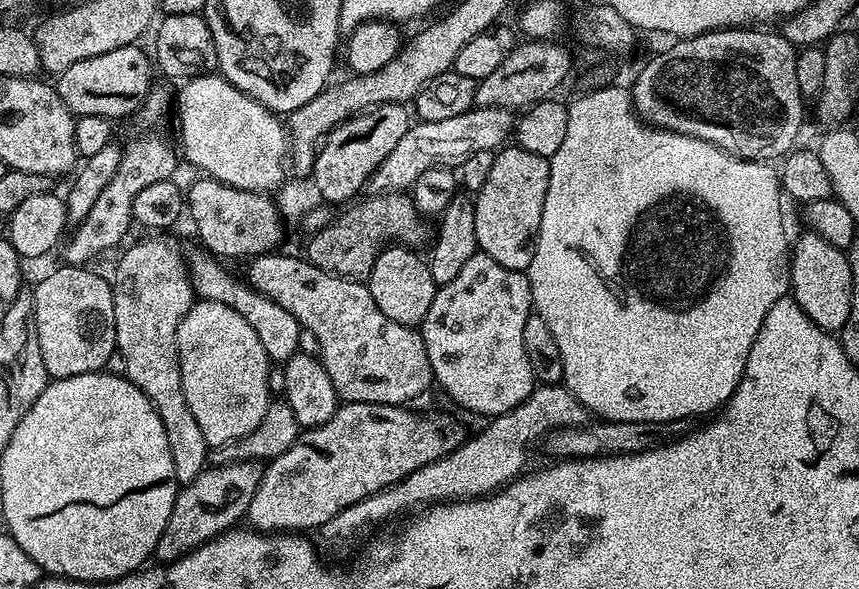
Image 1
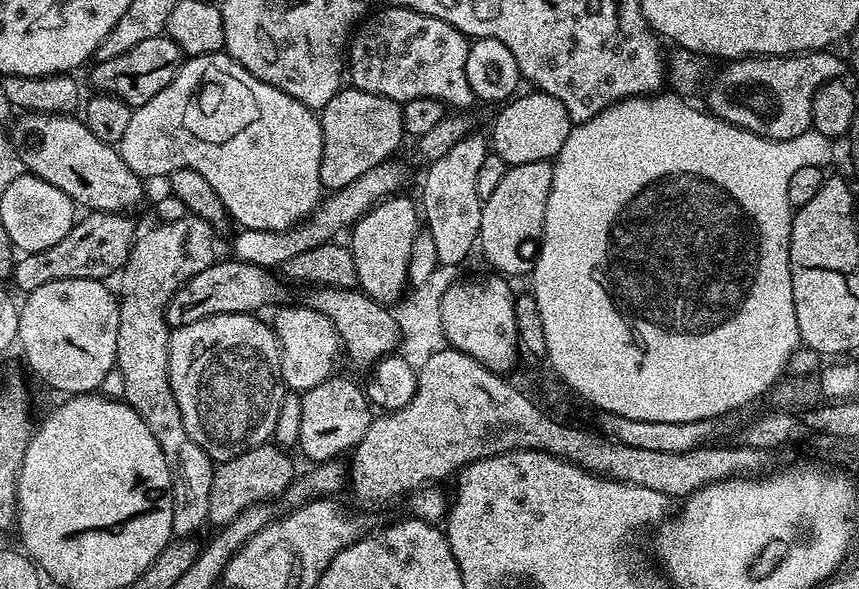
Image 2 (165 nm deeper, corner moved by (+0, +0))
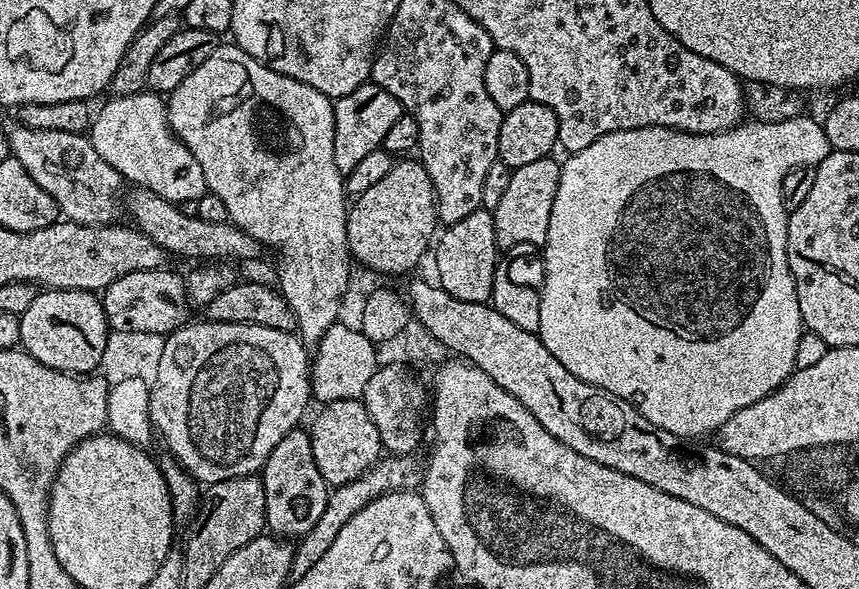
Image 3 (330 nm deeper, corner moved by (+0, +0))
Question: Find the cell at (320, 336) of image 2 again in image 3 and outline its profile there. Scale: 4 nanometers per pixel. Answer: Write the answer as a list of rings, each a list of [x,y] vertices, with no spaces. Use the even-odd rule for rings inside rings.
[[[339,323],[332,324],[330,330],[323,335],[316,345],[309,369],[309,387],[313,399],[325,404],[330,401],[355,400],[363,397],[366,384],[377,370],[377,347],[366,338],[357,327]]]

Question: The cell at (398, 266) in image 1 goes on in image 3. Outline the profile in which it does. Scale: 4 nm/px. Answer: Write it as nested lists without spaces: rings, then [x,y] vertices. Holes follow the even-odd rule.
[[[416,158],[397,159],[390,174],[386,174],[382,182],[374,182],[374,186],[370,186],[370,190],[366,190],[361,196],[355,197],[348,209],[346,238],[351,259],[377,274],[385,272],[388,276],[396,276],[399,272],[410,271],[423,258],[428,243],[430,248],[437,232],[436,191],[430,182],[430,174],[426,174],[423,164]]]

